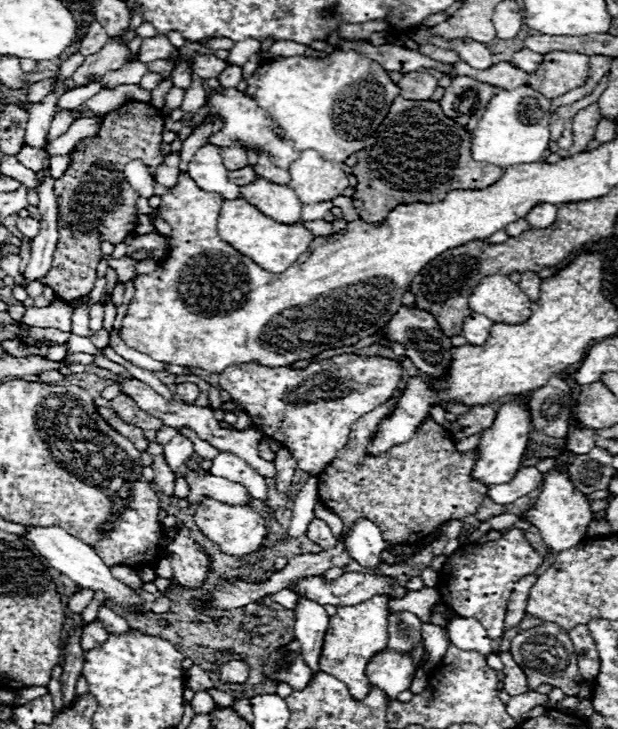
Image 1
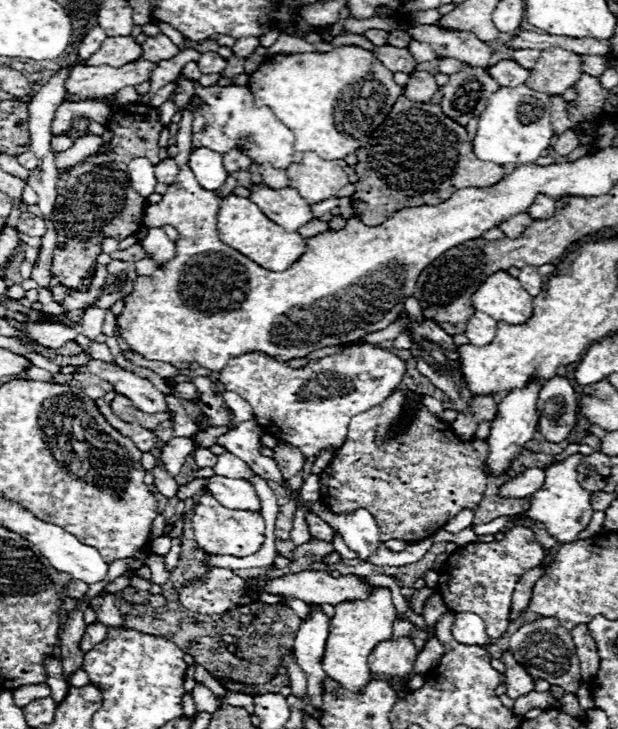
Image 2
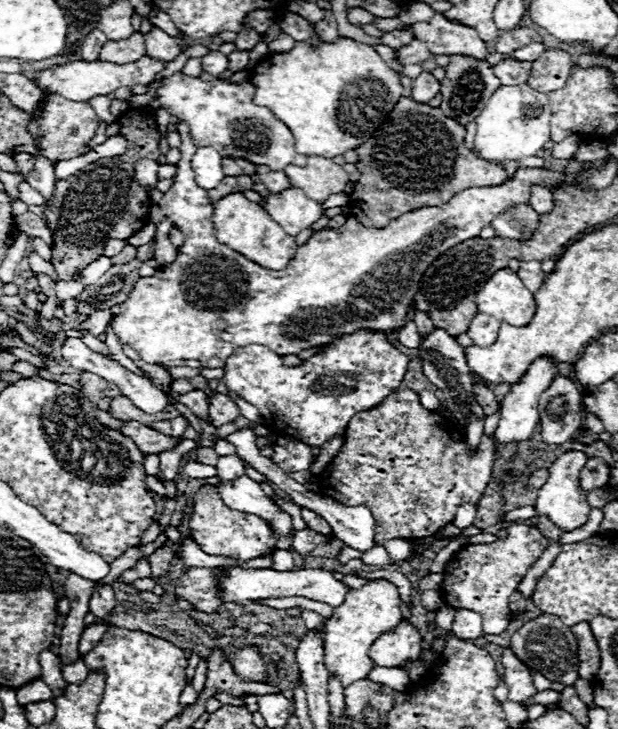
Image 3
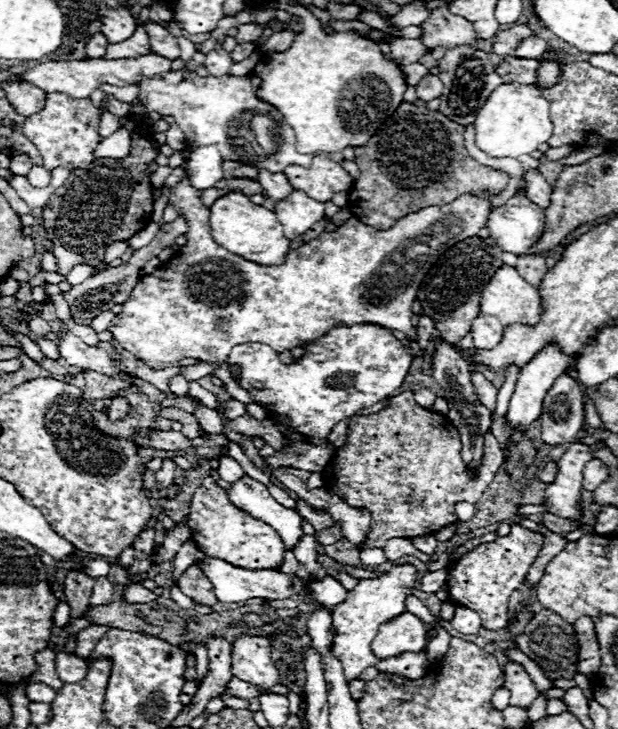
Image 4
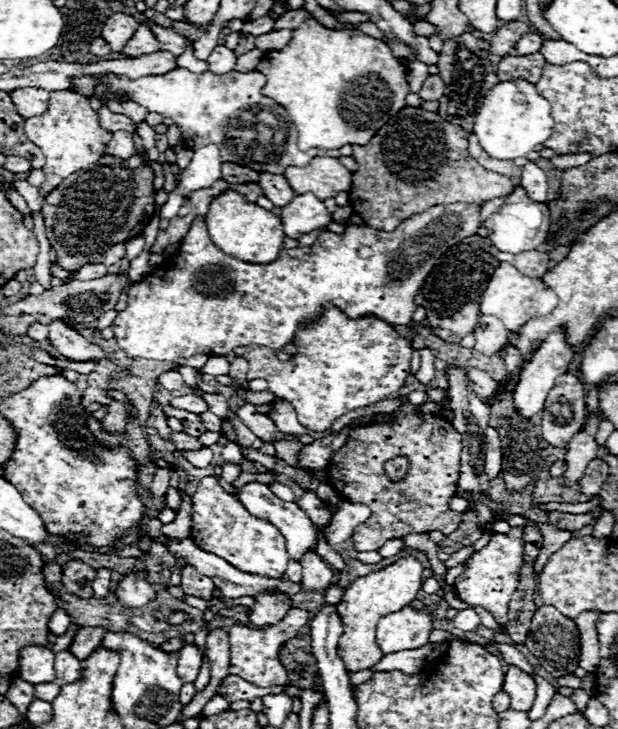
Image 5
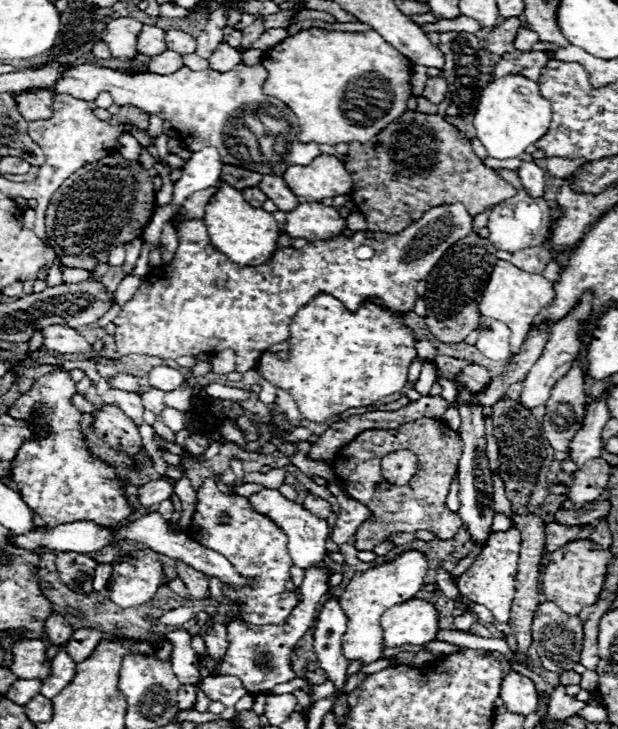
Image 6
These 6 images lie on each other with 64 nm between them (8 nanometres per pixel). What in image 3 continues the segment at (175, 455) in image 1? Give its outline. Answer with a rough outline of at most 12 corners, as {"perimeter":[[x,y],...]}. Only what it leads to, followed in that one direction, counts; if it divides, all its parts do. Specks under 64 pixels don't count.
{"perimeter":[[182,438],[160,456],[160,474],[174,480],[196,440]]}

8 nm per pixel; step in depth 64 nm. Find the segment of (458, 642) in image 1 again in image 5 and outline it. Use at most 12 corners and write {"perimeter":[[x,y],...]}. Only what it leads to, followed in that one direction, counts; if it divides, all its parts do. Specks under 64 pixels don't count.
{"perimeter":[[460,610],[452,624],[462,632],[480,626],[480,616],[474,610]]}

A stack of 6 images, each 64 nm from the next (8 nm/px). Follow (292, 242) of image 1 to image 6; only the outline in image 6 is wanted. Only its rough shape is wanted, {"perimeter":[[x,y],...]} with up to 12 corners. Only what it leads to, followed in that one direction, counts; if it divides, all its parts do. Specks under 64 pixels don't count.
{"perimeter":[[222,184],[206,204],[214,248],[258,266],[278,250],[274,216]]}

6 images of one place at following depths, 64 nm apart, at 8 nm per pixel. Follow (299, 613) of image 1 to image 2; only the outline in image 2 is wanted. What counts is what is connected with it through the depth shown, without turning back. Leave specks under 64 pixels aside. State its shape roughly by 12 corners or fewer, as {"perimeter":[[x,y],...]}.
{"perimeter":[[310,608],[294,640],[296,660],[308,676],[308,694],[320,704],[326,678],[322,656],[330,618]]}

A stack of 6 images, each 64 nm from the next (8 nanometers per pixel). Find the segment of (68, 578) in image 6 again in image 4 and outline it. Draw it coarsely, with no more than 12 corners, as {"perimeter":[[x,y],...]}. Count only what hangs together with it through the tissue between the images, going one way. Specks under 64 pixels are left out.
{"perimeter":[[78,570],[68,572],[64,594],[70,622],[84,618],[94,582]]}

